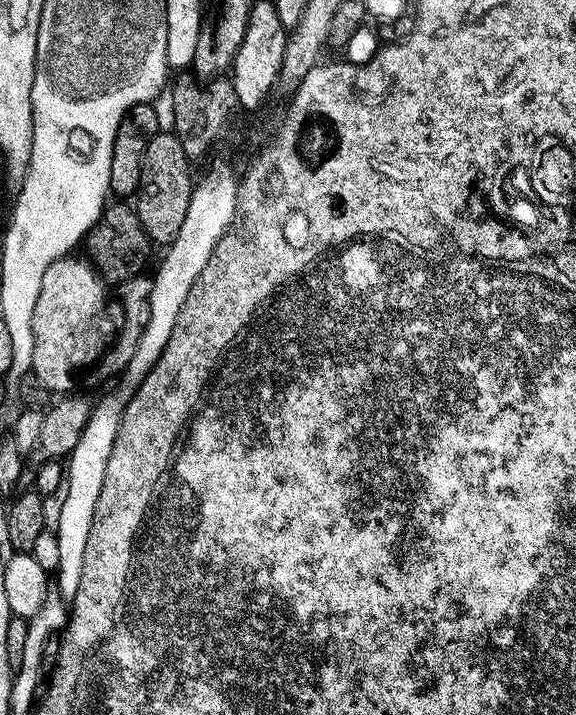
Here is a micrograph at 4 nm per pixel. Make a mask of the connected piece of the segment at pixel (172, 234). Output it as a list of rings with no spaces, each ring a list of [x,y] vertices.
[[[159,134],[150,140],[142,162],[140,190],[134,197],[134,207],[153,245],[170,246],[178,234],[182,234],[182,222],[186,222],[186,214],[190,214],[194,191],[192,170],[194,164],[188,160],[182,142],[175,134]]]

